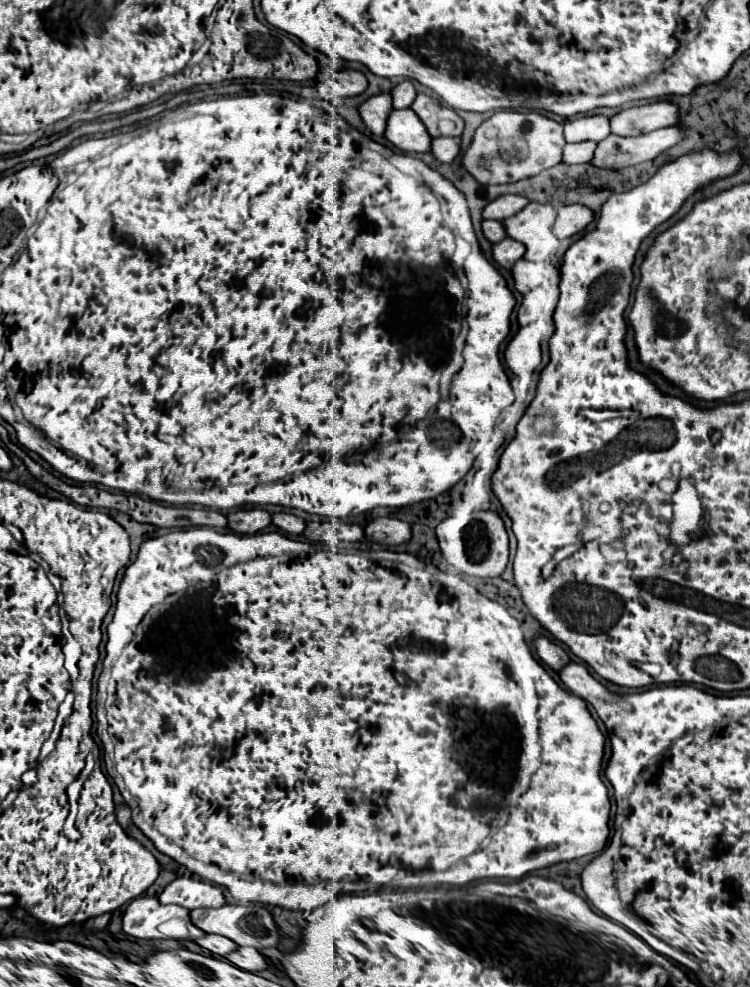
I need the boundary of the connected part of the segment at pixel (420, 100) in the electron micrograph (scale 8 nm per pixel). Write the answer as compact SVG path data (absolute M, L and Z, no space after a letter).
M418 94L410 108L420 116L432 138L462 136L464 120L458 116L456 110L442 106L436 98L428 94Z

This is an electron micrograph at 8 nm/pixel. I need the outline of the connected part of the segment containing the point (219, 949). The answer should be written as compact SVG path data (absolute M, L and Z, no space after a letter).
M204 934L202 938L196 940L202 948L218 954L218 956L226 956L230 952L234 952L238 948L238 944L234 944L232 940L228 940L226 936L220 936L220 934Z

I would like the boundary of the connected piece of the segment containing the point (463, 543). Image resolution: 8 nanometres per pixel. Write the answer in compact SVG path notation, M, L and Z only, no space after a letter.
M474 510L470 514L448 516L436 526L436 536L448 564L468 576L494 578L500 576L508 564L508 532L500 514L494 510Z

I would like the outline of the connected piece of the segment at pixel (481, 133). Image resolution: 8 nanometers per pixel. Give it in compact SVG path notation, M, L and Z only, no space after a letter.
M500 110L476 130L464 154L464 166L480 184L518 182L562 162L564 144L564 126L560 122L532 110Z

